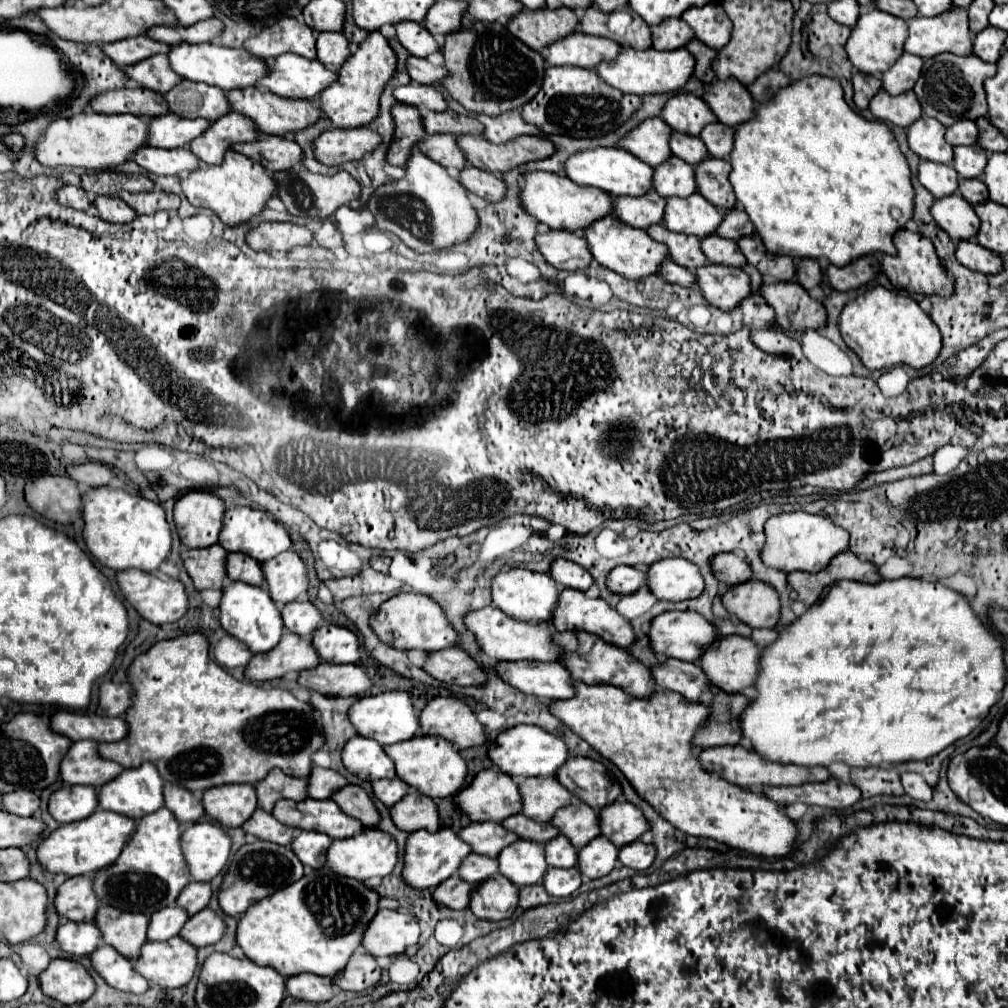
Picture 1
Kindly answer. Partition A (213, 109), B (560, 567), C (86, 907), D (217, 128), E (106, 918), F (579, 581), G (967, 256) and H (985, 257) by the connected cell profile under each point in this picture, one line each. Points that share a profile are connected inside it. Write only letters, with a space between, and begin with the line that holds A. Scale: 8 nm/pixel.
A
B F
C
D
E
G H

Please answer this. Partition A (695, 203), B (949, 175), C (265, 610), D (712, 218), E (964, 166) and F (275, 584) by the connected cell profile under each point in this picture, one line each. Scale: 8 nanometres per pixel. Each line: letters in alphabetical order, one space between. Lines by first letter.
A D
B
C
E
F

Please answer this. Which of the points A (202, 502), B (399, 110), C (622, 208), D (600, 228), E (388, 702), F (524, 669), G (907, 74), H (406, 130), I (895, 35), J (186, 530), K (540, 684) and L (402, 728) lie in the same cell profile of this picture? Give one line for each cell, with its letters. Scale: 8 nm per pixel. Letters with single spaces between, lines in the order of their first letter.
A J
B H
C
D
E L
F K
G
I

